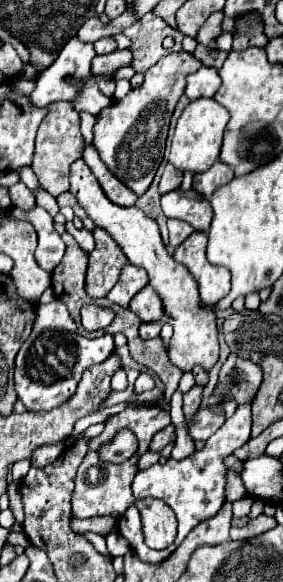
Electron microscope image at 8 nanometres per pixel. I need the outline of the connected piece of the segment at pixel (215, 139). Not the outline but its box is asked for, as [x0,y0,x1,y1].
[169,99,229,173]

